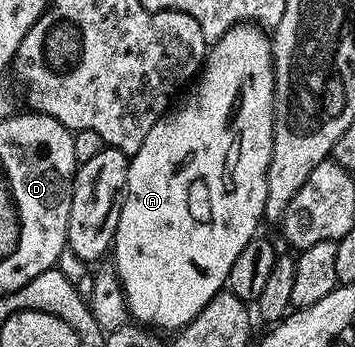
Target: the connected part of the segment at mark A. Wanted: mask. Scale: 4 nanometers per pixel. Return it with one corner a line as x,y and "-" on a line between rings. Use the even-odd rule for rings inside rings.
252,23
237,24
223,38
219,38
208,49
207,63
196,77
197,89
193,92
193,104
185,104
182,108
170,110
161,117
155,126
143,138
143,146
132,156
129,162
129,173
125,183
125,201
121,203
119,226
115,230
111,261
117,271
123,291
128,297
128,315
136,323
148,326
153,330
173,328
180,330
194,320
215,298
218,292
226,287
231,266
235,266
235,258
258,235
260,224
263,224
265,203
267,202
267,170
271,166
271,150
273,149
273,103
275,102
275,74
273,73
273,42
266,29

